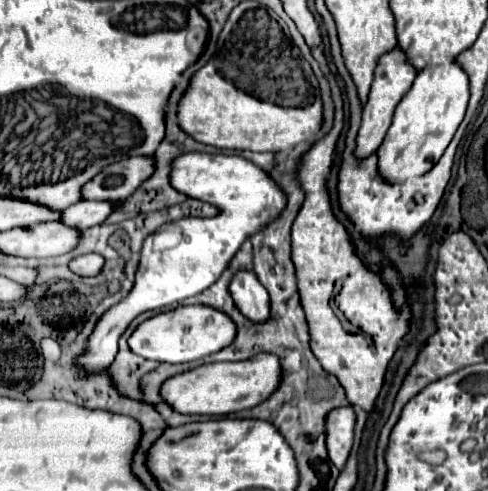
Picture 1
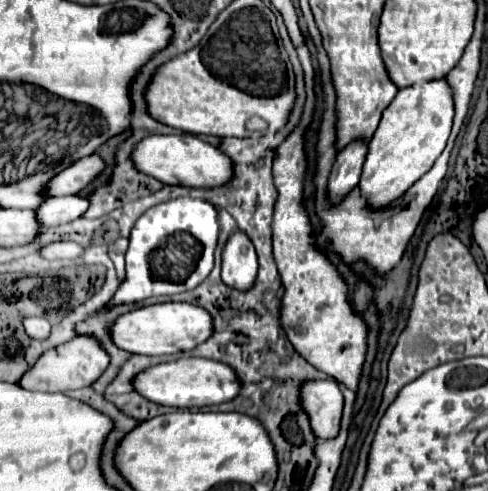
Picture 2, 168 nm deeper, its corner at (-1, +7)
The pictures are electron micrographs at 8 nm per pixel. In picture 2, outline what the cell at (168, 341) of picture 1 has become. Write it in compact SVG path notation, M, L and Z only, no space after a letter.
M167 302L167 304L145 306L117 318L111 332L115 344L131 354L167 356L167 354L181 354L193 350L205 340L209 340L213 334L213 318L201 306L187 302Z

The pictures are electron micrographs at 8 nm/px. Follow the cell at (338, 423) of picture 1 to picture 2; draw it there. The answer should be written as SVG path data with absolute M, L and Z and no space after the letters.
M311 380L303 392L305 412L309 412L313 432L323 440L333 440L341 428L343 394L335 380Z

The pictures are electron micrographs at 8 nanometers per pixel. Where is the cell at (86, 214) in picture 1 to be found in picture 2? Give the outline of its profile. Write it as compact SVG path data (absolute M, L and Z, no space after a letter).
M63 196L63 198L49 198L47 204L41 204L37 210L37 218L41 226L61 226L81 218L89 208L89 200L85 196Z

